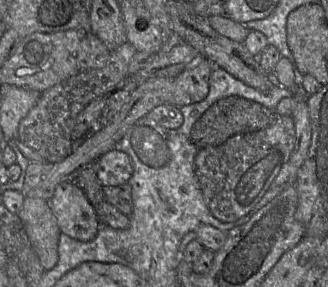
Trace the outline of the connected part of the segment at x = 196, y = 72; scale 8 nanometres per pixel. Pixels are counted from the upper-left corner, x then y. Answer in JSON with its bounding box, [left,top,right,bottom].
[172,56,213,109]

